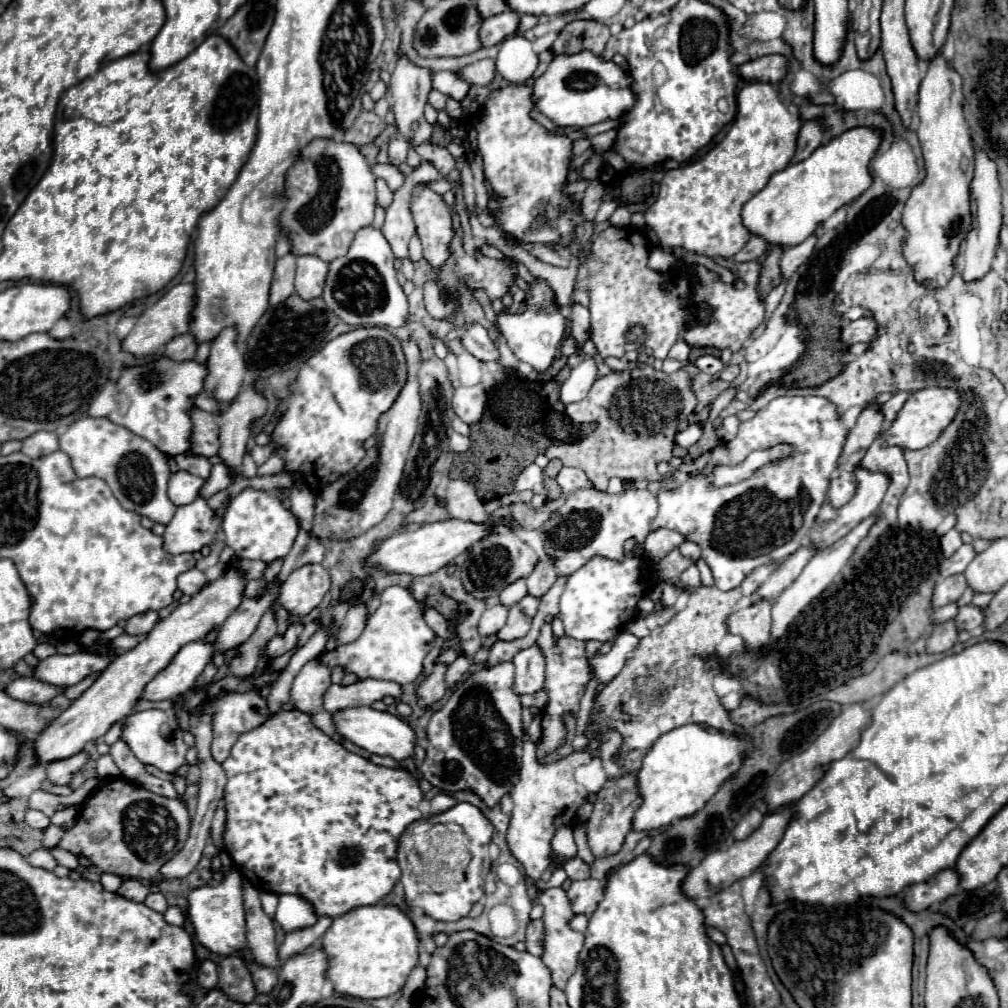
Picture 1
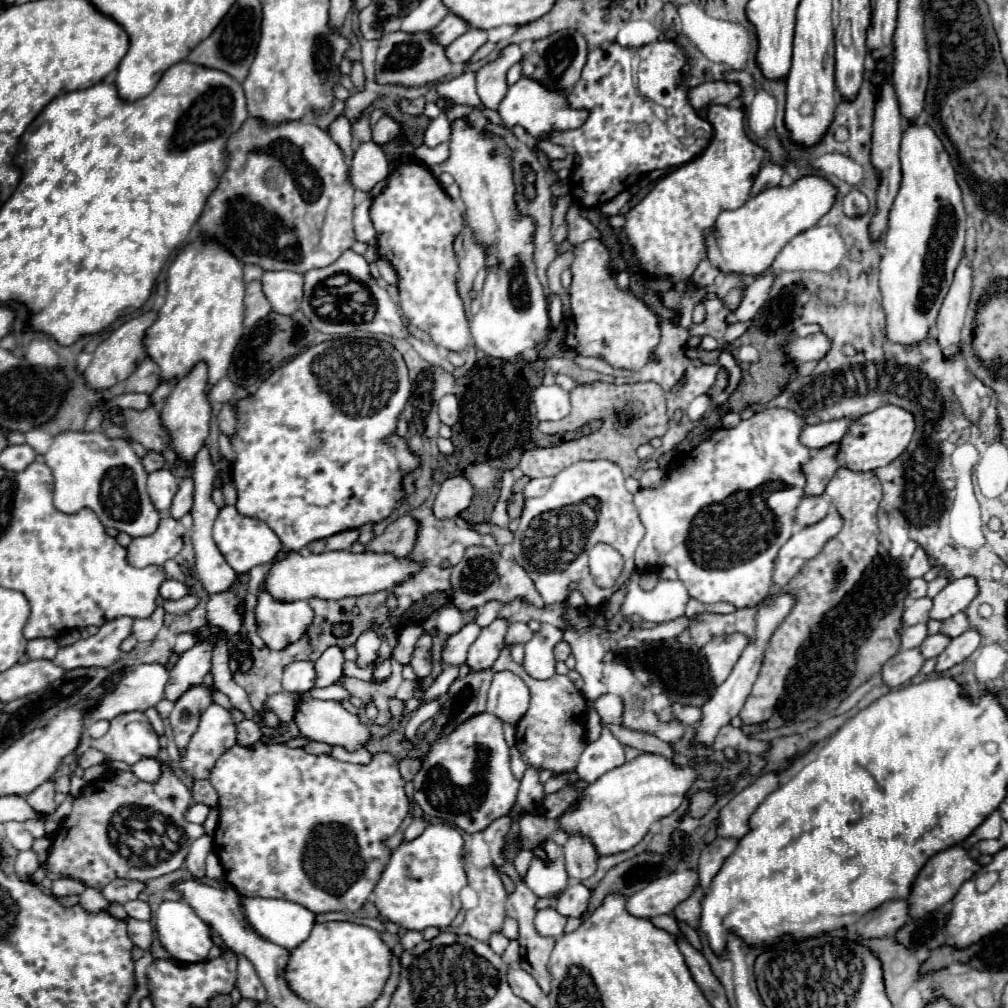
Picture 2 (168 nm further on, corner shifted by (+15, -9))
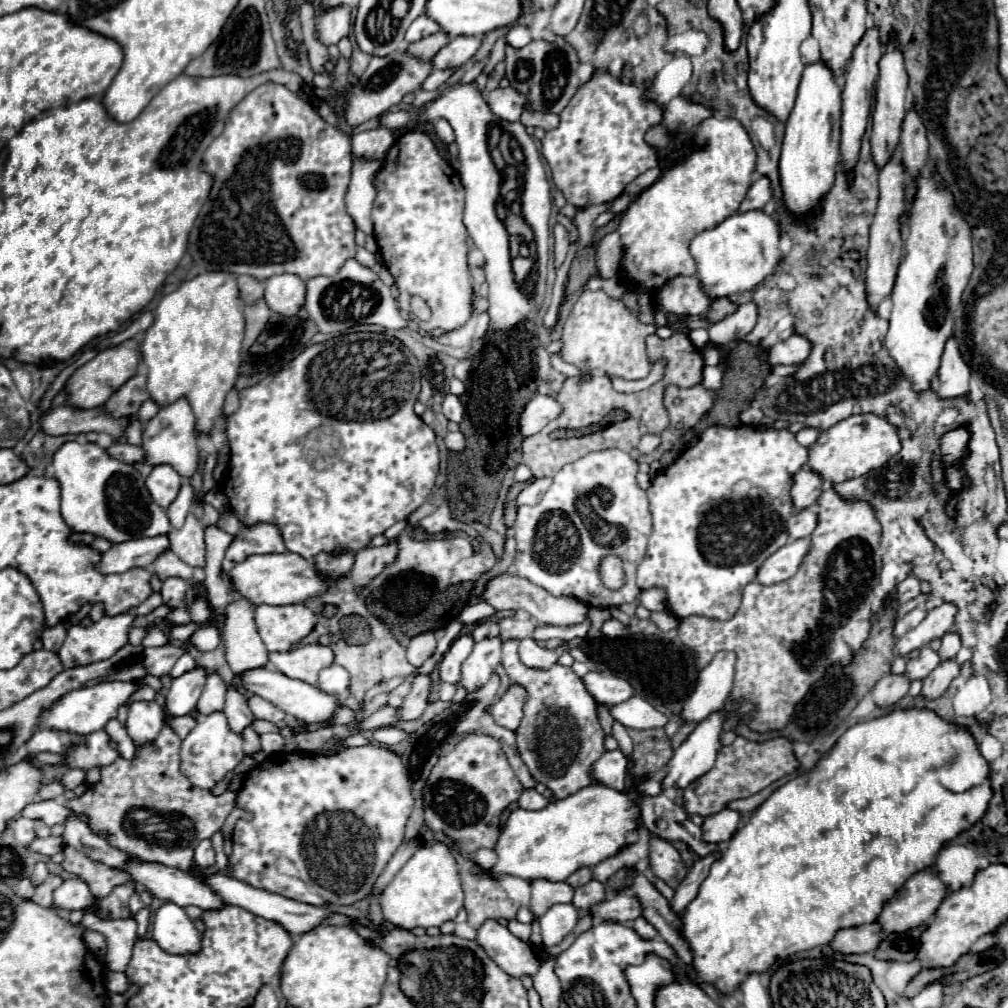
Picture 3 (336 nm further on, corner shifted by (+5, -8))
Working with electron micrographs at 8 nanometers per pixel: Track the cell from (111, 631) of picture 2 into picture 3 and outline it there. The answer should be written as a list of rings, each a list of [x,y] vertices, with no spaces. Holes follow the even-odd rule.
[[[120,613],[114,617],[104,615],[100,621],[84,627],[72,625],[62,645],[62,665],[78,667],[108,659],[128,643],[128,629],[134,617]]]

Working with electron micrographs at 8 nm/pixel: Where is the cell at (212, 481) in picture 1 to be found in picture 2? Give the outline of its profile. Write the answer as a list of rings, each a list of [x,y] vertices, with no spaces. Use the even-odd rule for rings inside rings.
[[[188,476],[180,482],[180,488],[178,488],[172,508],[170,508],[170,514],[176,518],[182,518],[184,514],[188,514],[192,510],[192,496],[194,496],[194,480]]]

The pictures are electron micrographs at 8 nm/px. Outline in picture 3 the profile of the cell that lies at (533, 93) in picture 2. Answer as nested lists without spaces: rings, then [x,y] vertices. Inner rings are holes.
[[[498,87],[490,91],[488,107],[498,119],[506,119],[506,121],[518,121],[520,113],[524,111],[522,95],[518,95],[518,91],[514,91],[512,87],[506,87],[506,89]]]

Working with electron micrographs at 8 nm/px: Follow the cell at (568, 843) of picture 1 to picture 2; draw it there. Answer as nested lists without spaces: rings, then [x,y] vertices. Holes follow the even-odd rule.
[[[544,840],[540,848],[546,852],[546,858],[534,858],[526,872],[526,886],[540,898],[562,892],[568,886],[568,874],[564,864],[562,848],[554,840]]]

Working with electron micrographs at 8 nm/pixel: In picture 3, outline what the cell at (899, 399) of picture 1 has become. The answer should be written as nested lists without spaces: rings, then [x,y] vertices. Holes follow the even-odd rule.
[[[806,427],[806,429],[802,429],[802,431],[796,433],[796,441],[798,441],[800,445],[804,445],[804,447],[810,447],[810,445],[818,439],[820,433],[822,433],[822,431],[814,431],[814,429]]]

